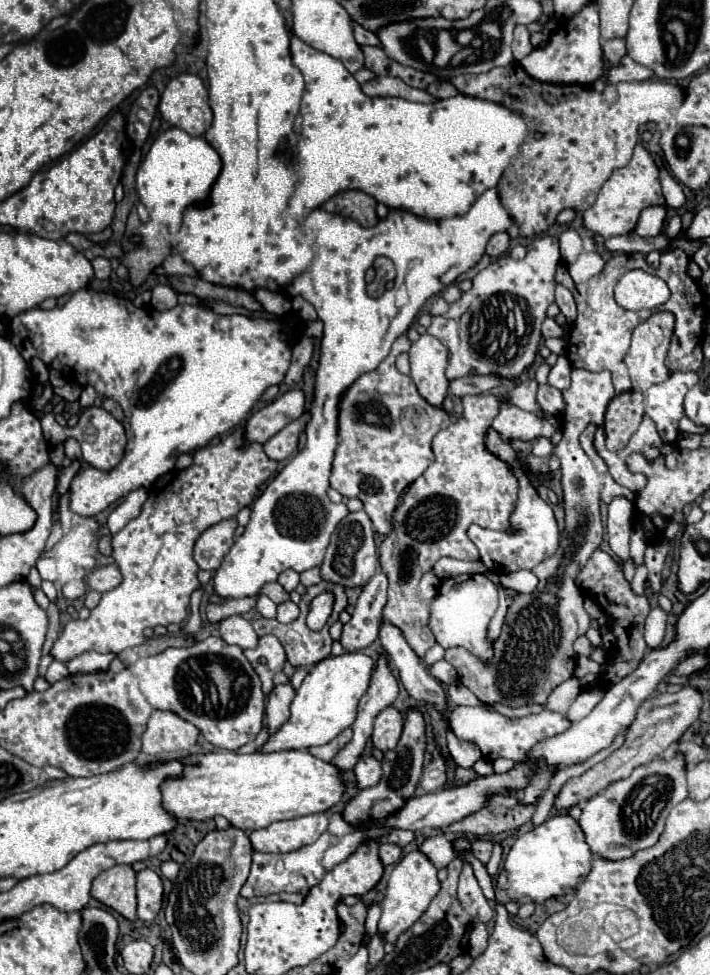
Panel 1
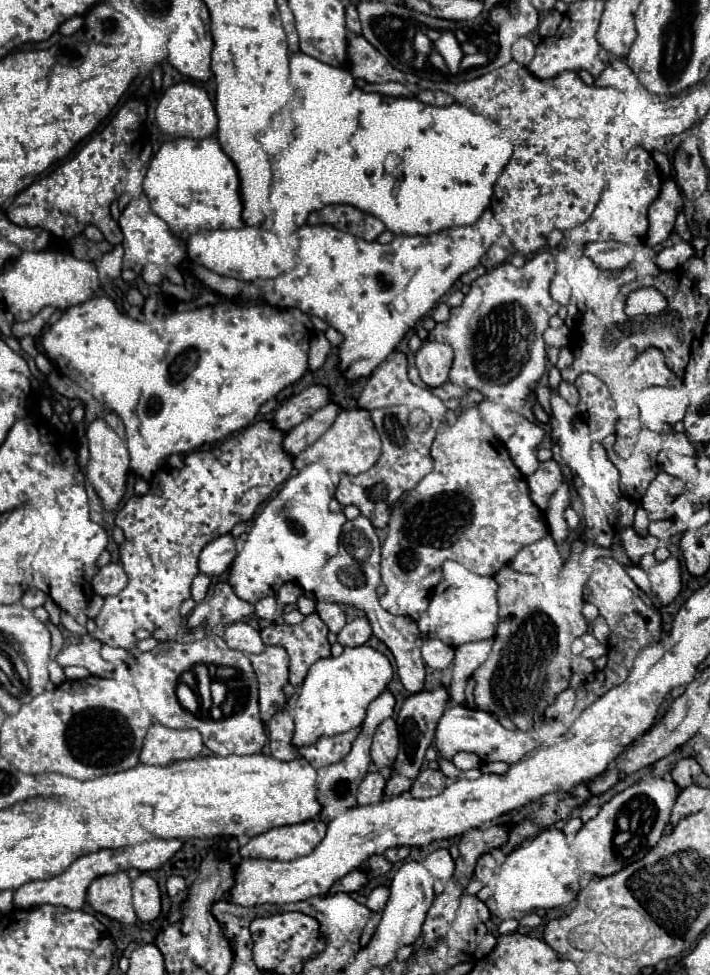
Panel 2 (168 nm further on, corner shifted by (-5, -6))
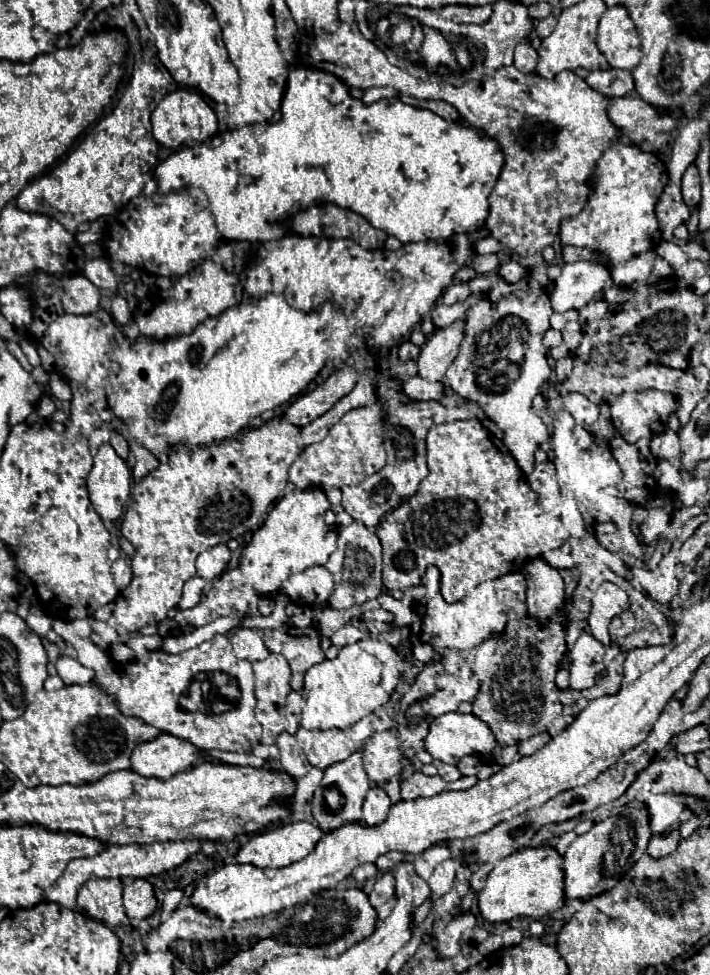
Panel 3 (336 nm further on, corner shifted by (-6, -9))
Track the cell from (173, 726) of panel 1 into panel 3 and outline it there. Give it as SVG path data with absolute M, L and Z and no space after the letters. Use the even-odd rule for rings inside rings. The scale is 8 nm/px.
M160 733L156 739L136 745L130 757L130 769L142 777L168 779L200 761L204 761L204 753L200 753L192 743Z

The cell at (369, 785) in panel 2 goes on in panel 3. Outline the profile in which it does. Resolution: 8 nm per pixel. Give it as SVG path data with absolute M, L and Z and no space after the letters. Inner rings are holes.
M374 785L374 787L368 791L366 799L364 799L360 821L364 821L364 825L376 825L376 823L384 821L390 805L392 805L392 801L390 801L390 797L384 793L384 789Z

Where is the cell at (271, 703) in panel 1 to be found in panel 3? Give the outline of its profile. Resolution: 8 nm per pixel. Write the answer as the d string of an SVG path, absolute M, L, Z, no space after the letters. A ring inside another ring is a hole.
M282 733L278 739L276 739L276 747L278 747L278 761L280 761L280 767L284 773L288 773L288 777L302 777L308 773L310 765L306 763L300 747L298 747L298 741L288 735L288 733Z

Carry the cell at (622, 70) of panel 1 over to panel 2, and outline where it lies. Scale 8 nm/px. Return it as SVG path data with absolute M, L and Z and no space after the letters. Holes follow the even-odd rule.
M613 58L611 64L603 70L603 74L595 78L595 86L611 86L621 92L627 92L627 90L635 90L639 86L639 80L623 58Z

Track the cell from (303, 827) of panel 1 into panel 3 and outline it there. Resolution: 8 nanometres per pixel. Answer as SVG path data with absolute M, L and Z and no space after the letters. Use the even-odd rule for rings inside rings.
M294 821L294 823L284 823L274 829L268 829L264 833L256 833L236 855L238 863L250 863L256 867L286 867L290 863L296 863L304 859L320 839L320 829L312 823L306 821Z

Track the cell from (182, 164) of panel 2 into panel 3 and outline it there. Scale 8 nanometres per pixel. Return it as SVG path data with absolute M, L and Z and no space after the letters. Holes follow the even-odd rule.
M294 69L288 73L286 81L286 91L284 91L284 117L278 121L270 123L260 123L250 129L234 129L234 131L224 131L214 135L212 139L206 139L202 143L196 143L192 147L184 147L172 155L168 155L162 163L153 169L153 175L158 184L158 193L178 193L184 191L186 187L194 187L206 195L208 207L214 215L214 223L218 229L218 235L226 241L250 241L250 243L266 243L266 241L276 241L284 235L284 227L290 215L310 207L310 205L320 205L320 203L332 203L342 209L350 209L356 215L364 217L368 225L374 229L394 237L400 243L414 243L422 239L438 239L438 237L448 237L448 235L458 235L458 233L476 233L476 229L482 227L484 219L488 217L488 195L494 189L494 183L500 175L500 167L504 165L504 155L498 149L498 145L486 137L484 133L466 127L460 121L446 121L432 111L426 109L416 109L410 105L404 105L400 99L378 99L370 105L364 105L362 101L356 101L348 95L348 87L336 79L334 75L328 75L318 69ZM242 165L254 165L254 179L242 171Z

